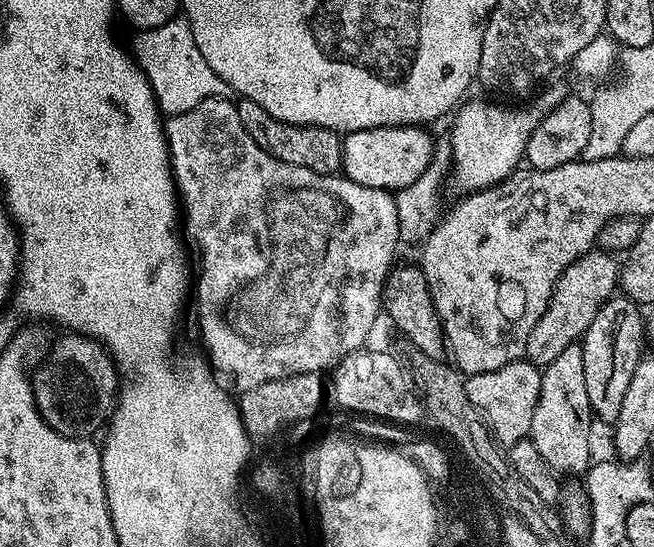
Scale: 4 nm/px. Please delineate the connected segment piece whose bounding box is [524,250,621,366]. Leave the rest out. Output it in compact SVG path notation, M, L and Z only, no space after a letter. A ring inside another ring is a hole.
M593 250L575 260L564 271L560 281L556 283L556 289L552 291L546 314L542 314L542 318L538 318L538 323L534 325L534 330L530 330L530 339L526 342L524 351L528 363L543 366L554 362L554 358L558 358L562 350L583 337L590 322L594 322L598 310L602 310L605 302L617 295L621 265L618 260L616 264L616 260L617 257L611 252Z

